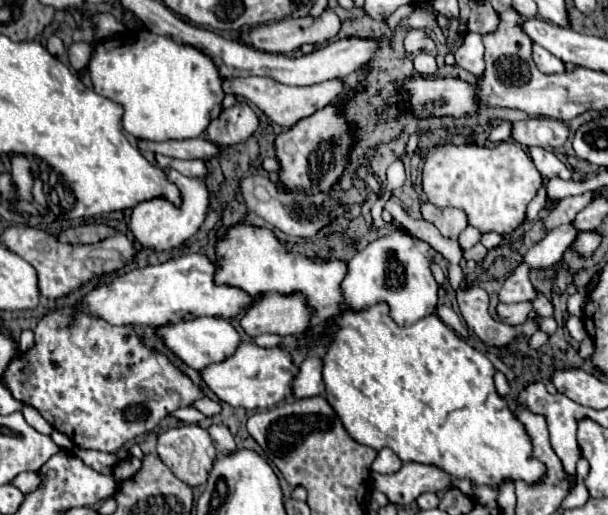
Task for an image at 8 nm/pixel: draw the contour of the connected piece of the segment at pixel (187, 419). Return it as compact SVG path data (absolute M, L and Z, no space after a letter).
M183 407L183 409L177 409L171 413L171 417L183 421L183 423L199 423L201 419L205 419L205 415L201 415L197 409L193 407Z

